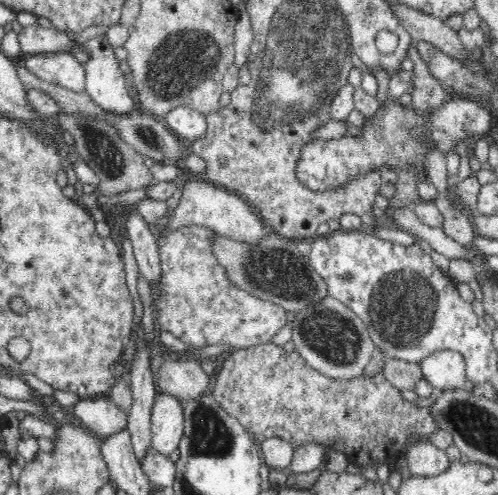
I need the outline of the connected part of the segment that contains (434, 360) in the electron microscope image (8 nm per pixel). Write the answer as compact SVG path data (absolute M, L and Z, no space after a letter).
M450 349L433 352L420 366L427 382L438 391L463 388L467 380L463 355Z

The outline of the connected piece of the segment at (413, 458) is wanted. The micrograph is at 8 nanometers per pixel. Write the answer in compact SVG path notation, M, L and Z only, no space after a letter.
M416 444L406 456L408 470L418 476L438 476L451 464L445 451L433 444Z

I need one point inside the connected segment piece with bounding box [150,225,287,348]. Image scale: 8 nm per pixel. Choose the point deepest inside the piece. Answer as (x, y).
(194, 301)

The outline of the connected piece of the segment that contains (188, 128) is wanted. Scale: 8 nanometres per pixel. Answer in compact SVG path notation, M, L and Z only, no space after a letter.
M191 106L178 107L167 112L162 120L168 128L176 133L176 136L190 142L204 136L207 128L205 115L196 112L196 109Z

